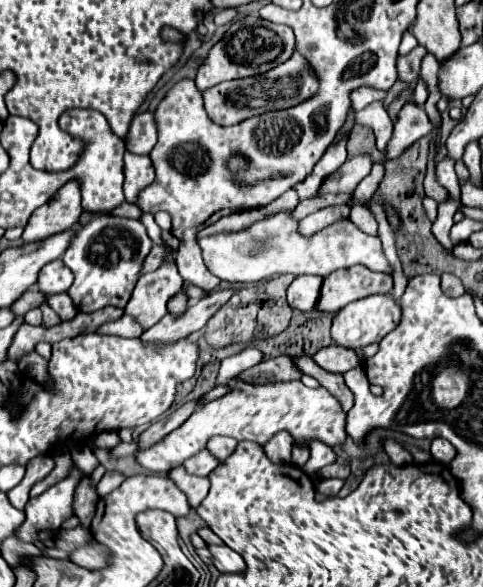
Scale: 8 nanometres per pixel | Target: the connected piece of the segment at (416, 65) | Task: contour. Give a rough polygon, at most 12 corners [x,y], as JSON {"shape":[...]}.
{"shape":[[420,45],[398,55],[398,81],[414,81],[426,49]]}

